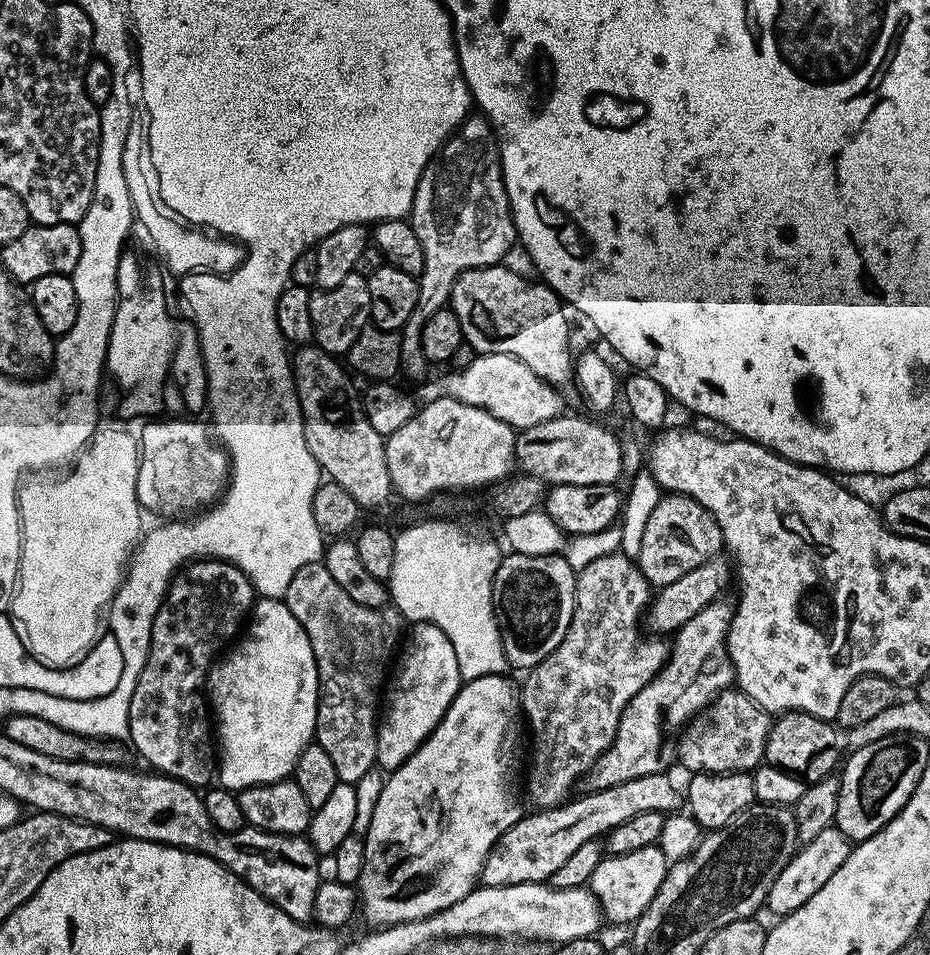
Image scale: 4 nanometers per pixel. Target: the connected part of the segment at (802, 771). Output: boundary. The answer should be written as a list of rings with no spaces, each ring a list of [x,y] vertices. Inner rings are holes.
[[[786,712],[771,721],[764,760],[783,772],[795,772],[808,784],[816,784],[837,771],[842,760],[840,744],[842,748],[842,736],[835,723],[805,712]]]

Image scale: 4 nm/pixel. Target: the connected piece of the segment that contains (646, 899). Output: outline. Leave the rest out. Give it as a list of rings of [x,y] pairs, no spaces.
[[[656,844],[639,848],[633,852],[608,854],[601,859],[594,870],[590,889],[596,895],[603,912],[603,919],[609,924],[631,925],[650,906],[668,876],[670,862]]]

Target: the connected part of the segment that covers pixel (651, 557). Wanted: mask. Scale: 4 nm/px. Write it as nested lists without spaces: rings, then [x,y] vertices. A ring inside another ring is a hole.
[[[664,494],[650,514],[643,531],[638,559],[640,573],[647,578],[649,585],[670,584],[688,572],[694,572],[723,548],[724,539],[718,522],[698,502],[694,502],[694,498]]]

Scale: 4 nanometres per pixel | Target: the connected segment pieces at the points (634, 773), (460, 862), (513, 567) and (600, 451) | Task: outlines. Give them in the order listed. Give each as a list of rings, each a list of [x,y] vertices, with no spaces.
[[[713,602],[705,606],[704,608],[698,610],[698,614],[694,614],[691,623],[693,625],[704,624],[704,628],[694,628],[695,626],[687,626],[680,628],[675,631],[674,636],[676,641],[671,641],[670,651],[668,653],[668,658],[664,662],[664,667],[660,669],[660,672],[657,673],[655,677],[653,677],[651,684],[648,685],[644,691],[640,692],[637,696],[635,696],[630,703],[625,706],[624,712],[620,716],[620,725],[618,726],[618,730],[616,731],[616,737],[614,738],[614,742],[608,747],[608,749],[601,754],[600,757],[597,758],[595,764],[592,765],[591,768],[588,769],[586,775],[583,777],[582,784],[585,784],[585,789],[588,790],[599,790],[602,788],[613,788],[614,786],[618,786],[622,782],[630,782],[634,778],[642,778],[643,776],[649,776],[650,774],[654,774],[655,772],[667,773],[669,771],[668,767],[673,766],[674,761],[677,759],[676,757],[676,744],[673,743],[672,740],[668,741],[668,735],[671,732],[673,734],[679,733],[681,729],[685,727],[694,717],[697,717],[698,712],[703,713],[705,709],[712,703],[712,701],[719,695],[720,692],[725,689],[731,689],[734,684],[734,673],[732,670],[732,660],[728,657],[728,645],[727,645],[727,625],[731,620],[731,609],[728,608],[724,604],[720,604],[721,602]]]
[[[507,675],[483,676],[461,683],[458,694],[450,702],[450,706],[444,712],[444,719],[439,720],[436,729],[431,732],[417,748],[416,752],[400,768],[391,769],[387,773],[384,789],[374,806],[374,814],[370,826],[363,833],[364,841],[364,869],[358,881],[358,896],[364,899],[364,916],[372,923],[372,926],[391,926],[393,924],[408,924],[411,920],[424,920],[428,916],[440,912],[443,908],[454,906],[472,889],[477,887],[480,871],[484,869],[486,858],[490,850],[498,842],[498,838],[504,835],[510,826],[520,821],[522,809],[522,760],[520,755],[526,752],[526,736],[522,731],[522,700],[518,695],[518,688],[508,681]]]
[[[508,554],[501,559],[492,579],[492,608],[496,612],[496,624],[500,628],[504,653],[513,669],[535,668],[562,642],[576,605],[576,577],[577,573],[572,565],[560,554],[554,556]]]
[[[561,414],[552,420],[542,422],[533,428],[525,428],[517,435],[514,460],[519,471],[526,476],[533,476],[543,480],[545,485],[553,484],[611,484],[617,483],[616,478],[624,466],[624,456],[620,453],[620,444],[612,432],[607,432],[600,424],[595,424],[595,419],[583,420],[580,416]]]

